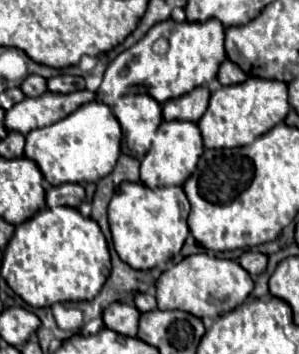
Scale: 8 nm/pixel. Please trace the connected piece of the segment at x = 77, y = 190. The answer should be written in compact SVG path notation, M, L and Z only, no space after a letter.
M63 183L57 187L51 187L47 191L47 205L57 207L57 205L67 205L67 207L79 207L81 201L85 199L85 189L79 183Z

